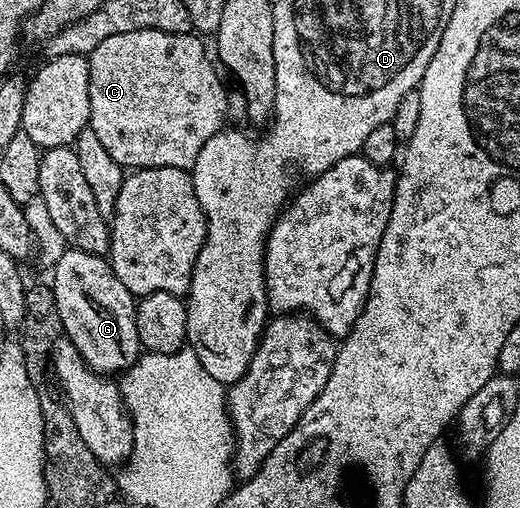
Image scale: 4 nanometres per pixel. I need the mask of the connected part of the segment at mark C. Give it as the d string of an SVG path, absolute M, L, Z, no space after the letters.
M155 29L124 31L120 35L108 35L108 39L104 39L104 43L100 43L100 47L96 47L88 55L90 63L90 123L88 128L96 131L96 136L100 138L100 144L108 150L108 155L112 155L112 159L116 159L116 163L120 163L127 170L155 169L156 167L193 170L196 155L200 155L200 147L204 147L204 143L208 143L208 139L212 139L212 135L221 133L227 124L228 89L222 86L223 74L221 72L218 74L214 70L215 62L212 57L212 62L210 62L210 57L206 54L206 45L201 40L205 41L193 32L169 33L168 31L156 31Z

